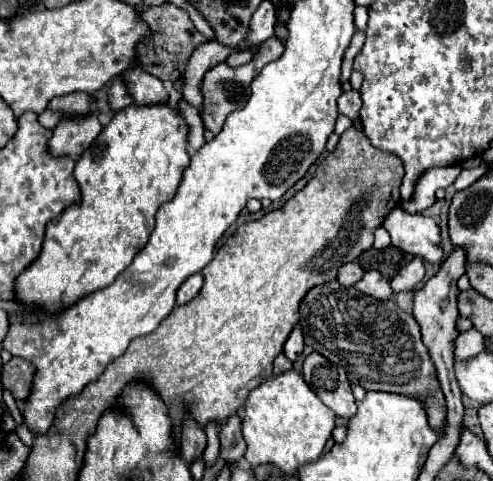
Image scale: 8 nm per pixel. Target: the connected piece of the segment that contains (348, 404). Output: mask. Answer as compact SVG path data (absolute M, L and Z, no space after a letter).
M310 353L304 359L304 381L338 417L350 419L356 413L356 399L342 367L334 367L326 357Z

